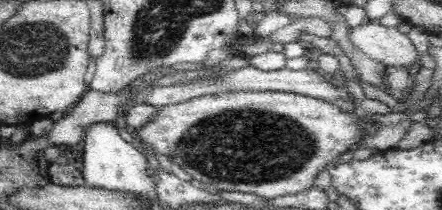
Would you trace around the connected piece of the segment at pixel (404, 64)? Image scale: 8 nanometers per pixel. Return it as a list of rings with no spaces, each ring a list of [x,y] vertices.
[[[365,21],[361,26],[354,28],[349,34],[351,43],[358,48],[364,55],[378,63],[386,65],[390,69],[402,69],[410,71],[412,67],[425,67],[426,55],[418,53],[410,38],[401,33],[397,27],[386,27],[378,21]]]

